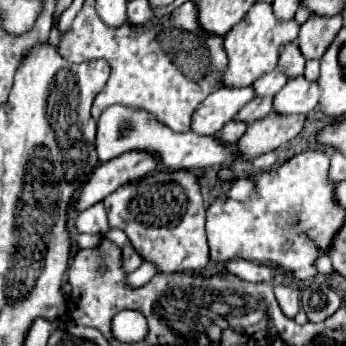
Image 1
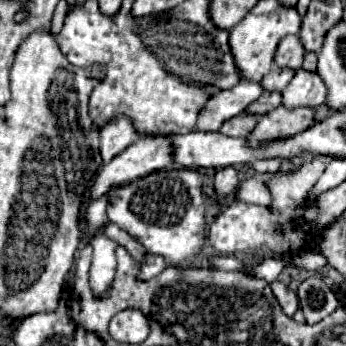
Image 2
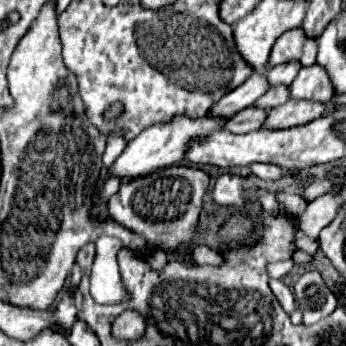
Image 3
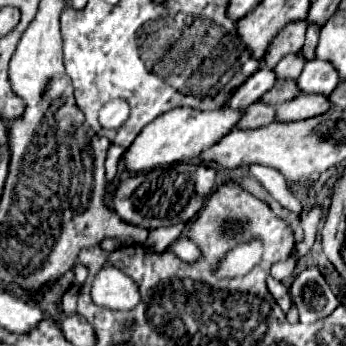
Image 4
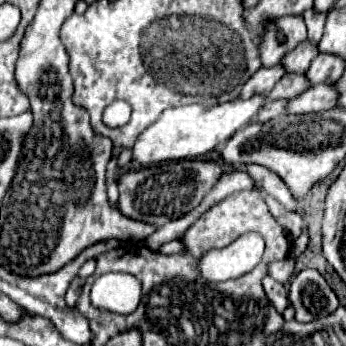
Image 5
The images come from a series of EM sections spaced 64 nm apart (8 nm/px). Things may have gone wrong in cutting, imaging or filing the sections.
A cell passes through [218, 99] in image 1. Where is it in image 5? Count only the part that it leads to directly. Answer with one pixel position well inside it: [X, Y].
[263, 82]

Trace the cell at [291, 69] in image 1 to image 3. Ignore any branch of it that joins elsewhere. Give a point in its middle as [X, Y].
[290, 47]

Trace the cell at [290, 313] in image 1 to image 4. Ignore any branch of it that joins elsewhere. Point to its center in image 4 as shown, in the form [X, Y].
[280, 293]

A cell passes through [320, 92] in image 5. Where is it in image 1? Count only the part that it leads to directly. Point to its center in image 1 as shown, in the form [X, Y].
[273, 132]

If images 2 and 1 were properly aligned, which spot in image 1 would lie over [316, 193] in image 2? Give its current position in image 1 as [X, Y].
[316, 193]

